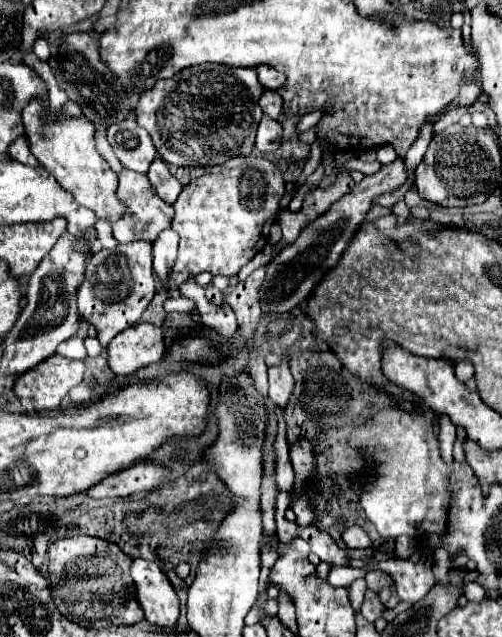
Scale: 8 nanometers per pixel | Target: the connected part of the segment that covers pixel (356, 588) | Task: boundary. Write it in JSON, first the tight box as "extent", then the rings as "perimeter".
{"extent":[349,578,367,610],"perimeter":[[[357,578],[357,580],[349,586],[349,598],[351,598],[351,604],[355,604],[355,610],[361,608],[363,598],[365,598],[365,590],[367,590],[367,584],[365,584],[363,578]]]}

